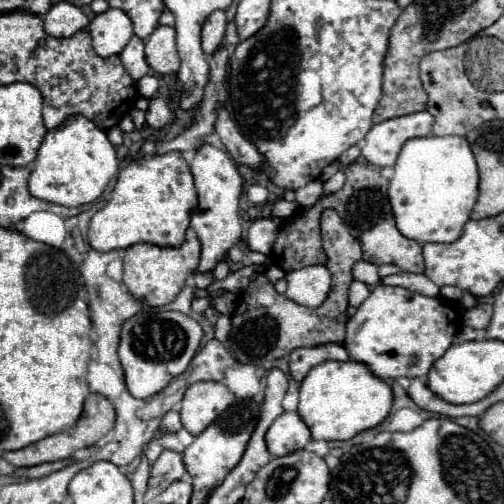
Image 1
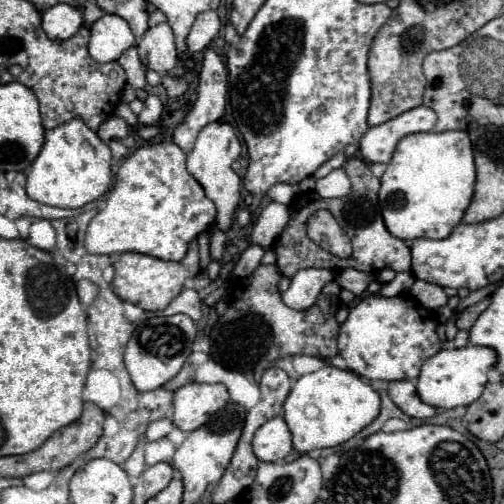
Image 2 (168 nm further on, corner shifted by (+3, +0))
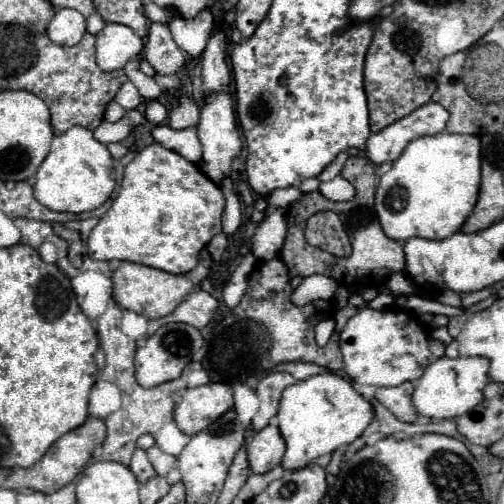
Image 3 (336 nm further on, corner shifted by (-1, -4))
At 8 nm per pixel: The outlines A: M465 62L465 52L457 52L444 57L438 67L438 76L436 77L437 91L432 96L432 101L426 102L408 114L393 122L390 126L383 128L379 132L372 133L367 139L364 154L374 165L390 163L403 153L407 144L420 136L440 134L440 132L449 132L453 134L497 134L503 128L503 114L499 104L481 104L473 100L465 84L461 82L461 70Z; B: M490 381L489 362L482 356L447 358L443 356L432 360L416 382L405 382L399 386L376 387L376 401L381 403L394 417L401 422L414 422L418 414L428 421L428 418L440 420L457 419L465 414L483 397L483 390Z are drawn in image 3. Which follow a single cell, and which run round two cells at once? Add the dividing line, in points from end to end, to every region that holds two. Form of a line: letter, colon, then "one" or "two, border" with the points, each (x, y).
A: two, border (432, 101), (440, 103), (449, 113), (449, 119), (444, 130)
B: two, border (414, 383), (410, 394), (410, 402), (418, 413)

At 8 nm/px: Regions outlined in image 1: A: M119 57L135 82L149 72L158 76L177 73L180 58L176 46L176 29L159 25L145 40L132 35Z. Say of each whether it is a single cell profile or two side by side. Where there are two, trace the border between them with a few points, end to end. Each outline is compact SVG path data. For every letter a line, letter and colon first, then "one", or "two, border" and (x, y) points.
A: two, border (144, 40), (145, 59), (151, 71)

